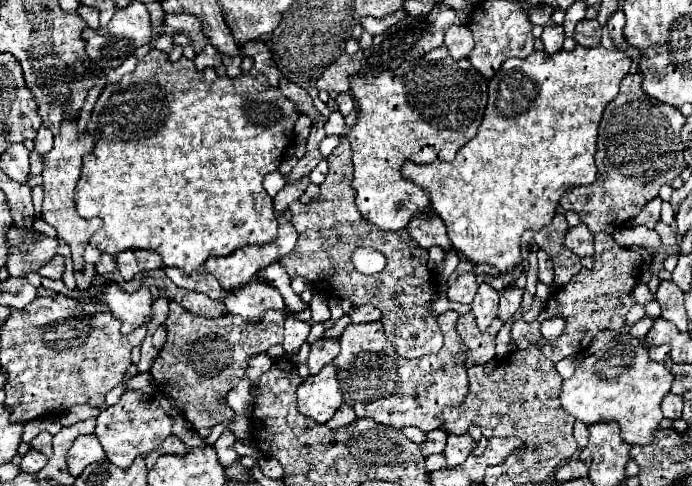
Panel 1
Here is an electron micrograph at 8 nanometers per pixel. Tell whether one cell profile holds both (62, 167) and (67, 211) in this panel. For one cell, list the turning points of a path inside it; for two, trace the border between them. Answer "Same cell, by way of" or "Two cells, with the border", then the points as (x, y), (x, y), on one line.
Same cell, by way of (56, 199)

